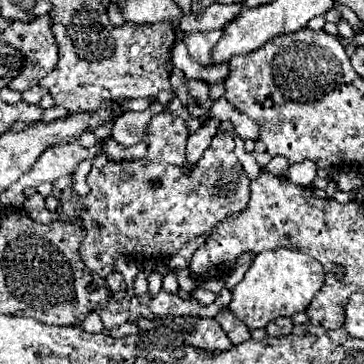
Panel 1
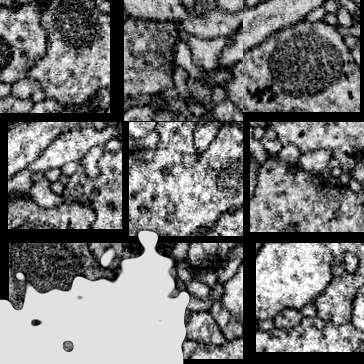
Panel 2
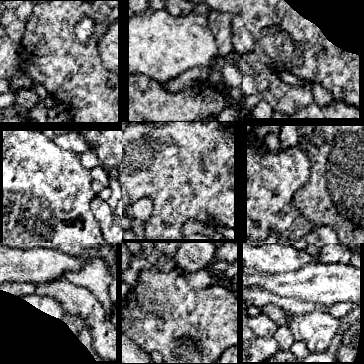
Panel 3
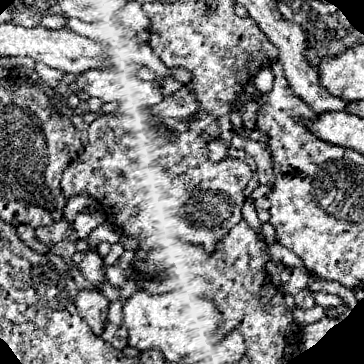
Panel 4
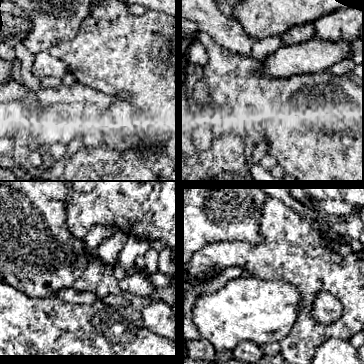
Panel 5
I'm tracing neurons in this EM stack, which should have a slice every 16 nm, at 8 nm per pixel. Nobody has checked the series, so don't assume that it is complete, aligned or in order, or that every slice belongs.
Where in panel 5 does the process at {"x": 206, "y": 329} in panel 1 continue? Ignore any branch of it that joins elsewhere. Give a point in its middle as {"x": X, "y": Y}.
{"x": 160, "y": 317}

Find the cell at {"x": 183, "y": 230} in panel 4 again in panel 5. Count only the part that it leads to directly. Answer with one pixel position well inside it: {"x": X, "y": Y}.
{"x": 164, "y": 190}

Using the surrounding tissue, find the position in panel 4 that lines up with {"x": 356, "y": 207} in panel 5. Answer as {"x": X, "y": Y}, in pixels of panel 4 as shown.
{"x": 310, "y": 270}

